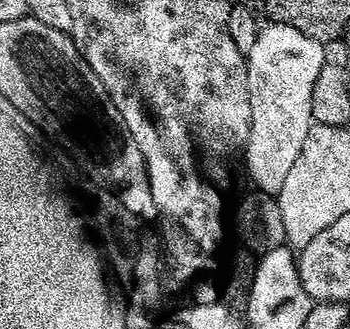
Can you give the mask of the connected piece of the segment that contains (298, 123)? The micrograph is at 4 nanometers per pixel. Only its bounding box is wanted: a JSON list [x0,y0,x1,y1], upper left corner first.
[244,21,326,196]

